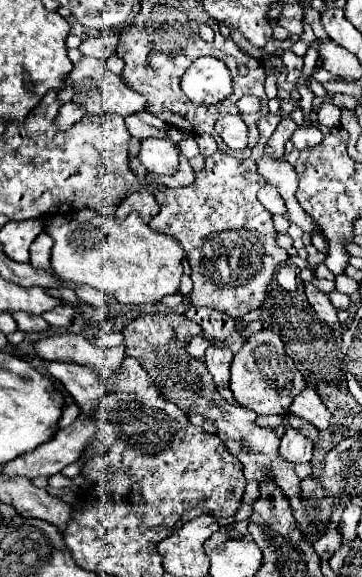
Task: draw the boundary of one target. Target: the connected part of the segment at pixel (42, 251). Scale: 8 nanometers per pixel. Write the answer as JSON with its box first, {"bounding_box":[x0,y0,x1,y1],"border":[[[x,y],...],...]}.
{"bounding_box":[29,232,54,273],"border":[[[41,232],[41,234],[35,238],[35,242],[31,244],[31,250],[29,250],[29,252],[31,252],[29,262],[33,264],[33,267],[54,273],[50,263],[51,246],[53,246],[53,240],[51,240],[49,234],[45,234],[45,232]]]}

